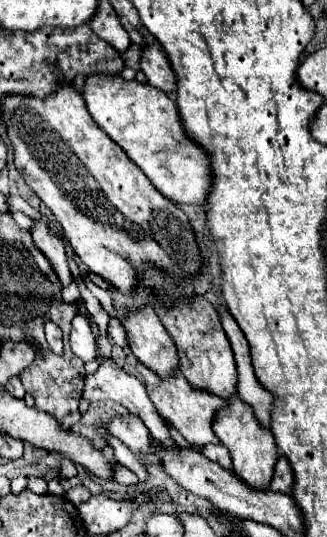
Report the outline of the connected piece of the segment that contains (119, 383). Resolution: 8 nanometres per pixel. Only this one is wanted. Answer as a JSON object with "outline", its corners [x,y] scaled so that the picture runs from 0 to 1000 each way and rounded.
{"outline":[[[300,665],[300,676],[306,676],[300,691],[294,691],[287,698],[269,698],[269,702],[263,702],[257,743],[269,743],[269,747],[336,743],[336,747],[355,747],[355,750],[379,754],[404,773],[422,773],[422,777],[440,784],[440,791],[459,799],[465,814],[471,814],[483,825],[495,825],[508,836],[538,836],[538,825],[532,825],[532,818],[526,818],[526,810],[520,810],[520,803],[514,803],[514,795],[508,795],[508,784],[483,773],[471,750],[459,747],[459,739],[453,739],[453,732],[446,732],[446,721],[440,721],[416,702],[391,698],[385,691],[373,691],[343,669],[312,672],[312,669]]]}

